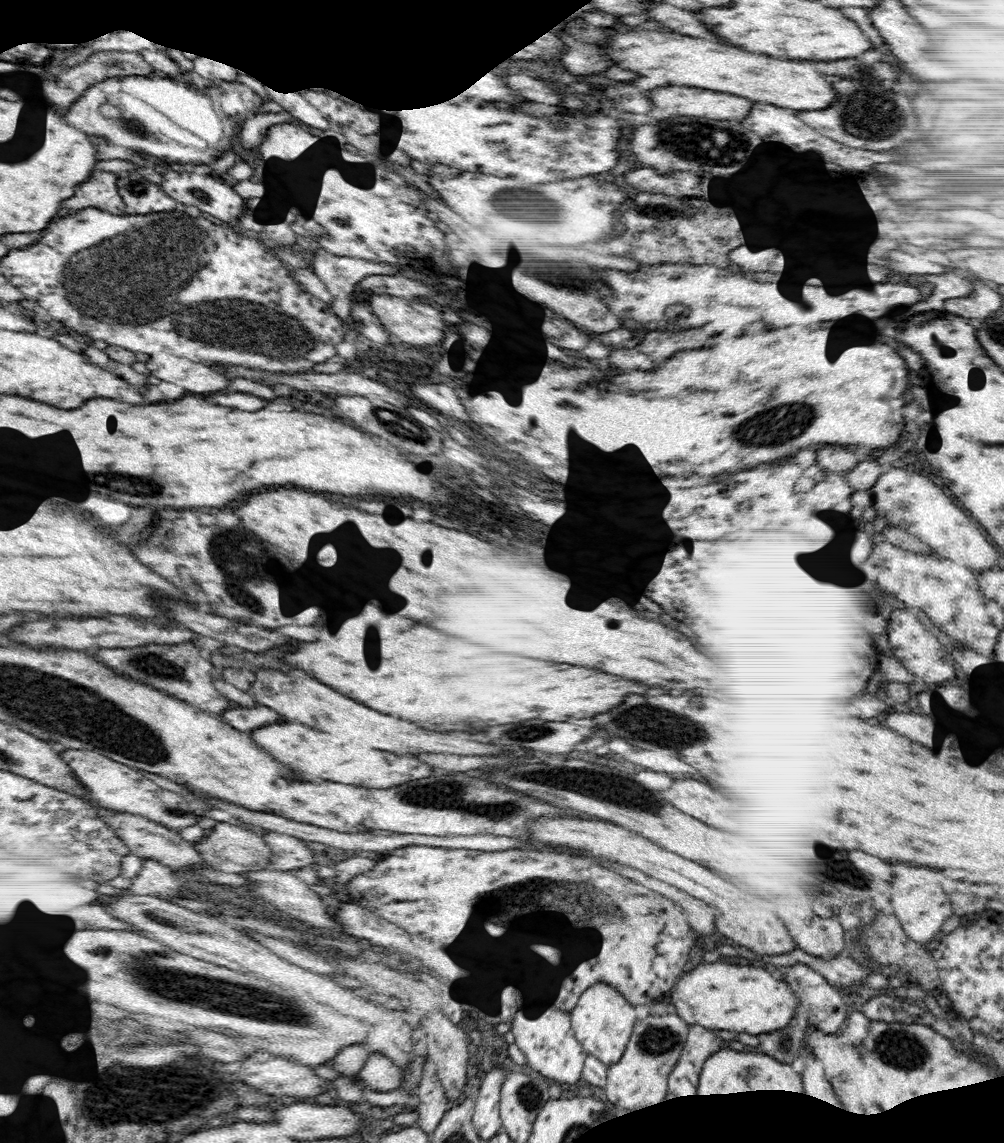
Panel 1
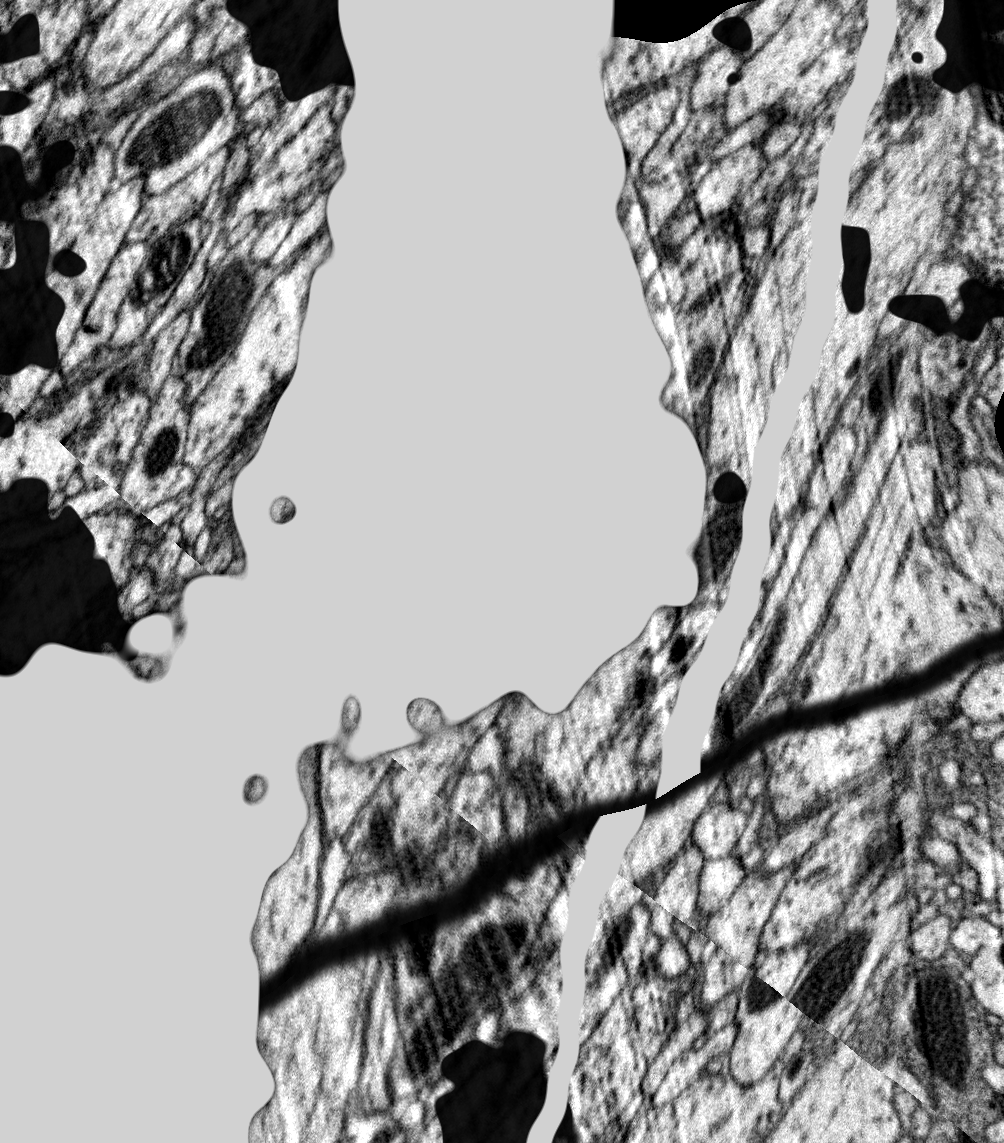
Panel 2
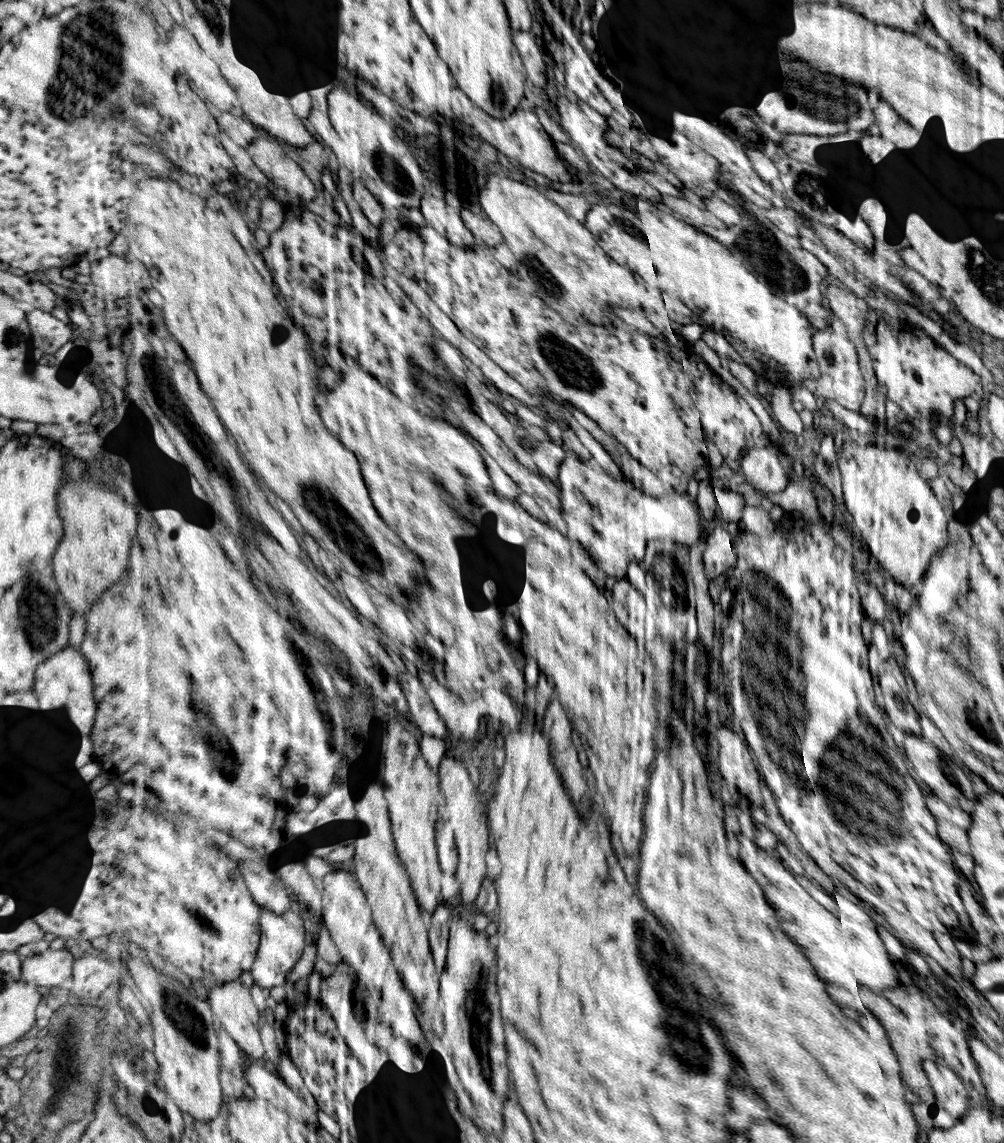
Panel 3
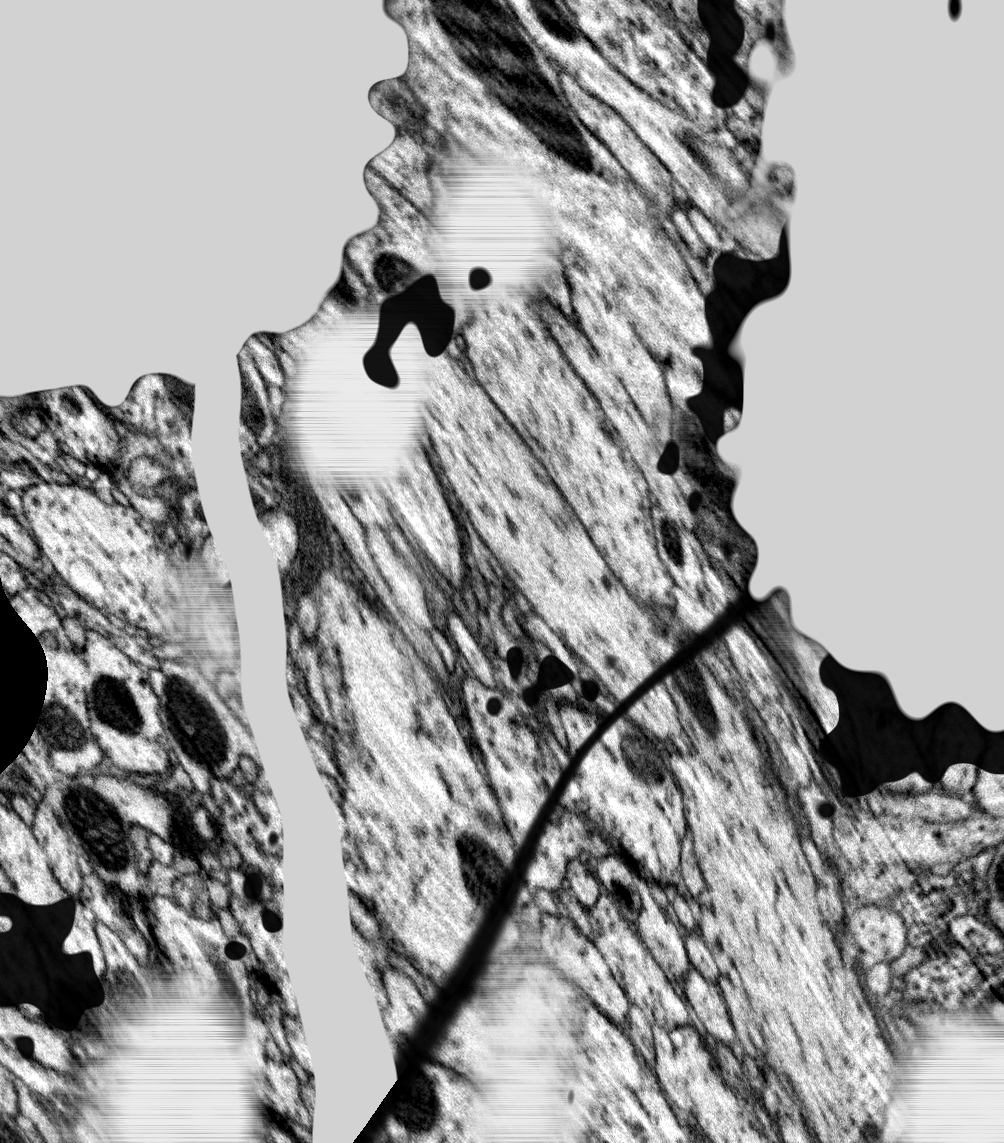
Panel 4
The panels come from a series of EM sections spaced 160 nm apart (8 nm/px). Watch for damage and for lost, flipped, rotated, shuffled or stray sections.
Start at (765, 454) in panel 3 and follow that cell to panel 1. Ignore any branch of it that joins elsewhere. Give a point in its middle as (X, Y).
(413, 323)

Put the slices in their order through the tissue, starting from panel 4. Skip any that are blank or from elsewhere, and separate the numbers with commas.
4, 1, 2, 3

